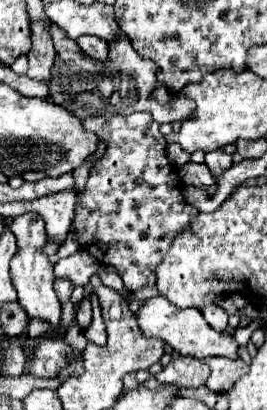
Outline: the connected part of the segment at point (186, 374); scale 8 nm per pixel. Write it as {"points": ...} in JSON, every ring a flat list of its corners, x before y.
{"points":[[183,356,183,358,171,360,155,378,161,384,179,384,183,388,199,388,205,384,209,372,211,372,209,366,199,358]]}

